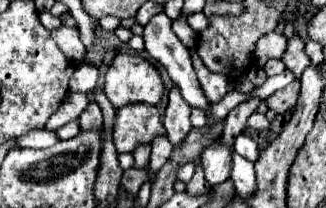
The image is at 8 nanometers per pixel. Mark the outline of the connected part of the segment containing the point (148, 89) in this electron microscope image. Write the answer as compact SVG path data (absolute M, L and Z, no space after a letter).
M118 54L104 76L104 94L114 108L132 102L158 104L162 90L158 68L150 60L134 54Z

